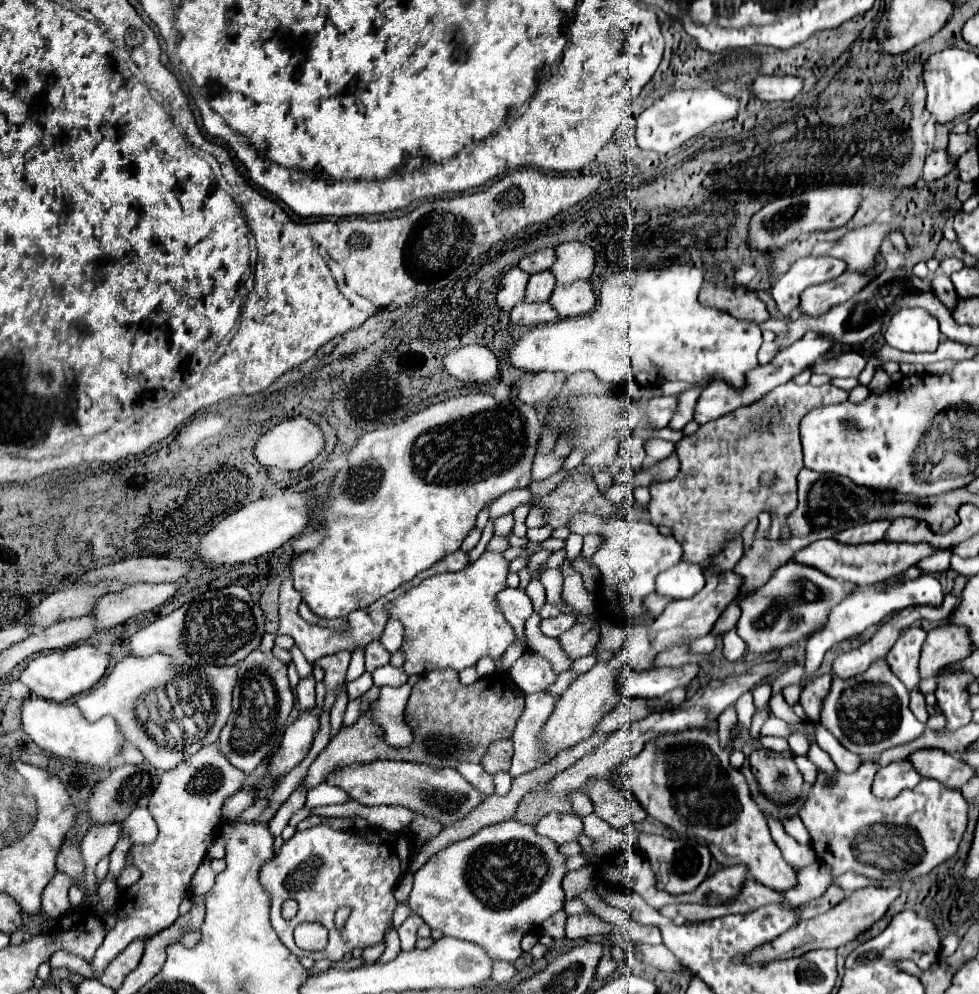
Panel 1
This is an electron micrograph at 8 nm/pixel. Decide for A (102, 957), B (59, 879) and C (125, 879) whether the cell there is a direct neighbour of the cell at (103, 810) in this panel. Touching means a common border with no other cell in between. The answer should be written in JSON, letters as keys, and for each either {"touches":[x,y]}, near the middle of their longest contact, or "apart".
{"A":{"touches":[153,791]},"B":"apart","C":"apart"}

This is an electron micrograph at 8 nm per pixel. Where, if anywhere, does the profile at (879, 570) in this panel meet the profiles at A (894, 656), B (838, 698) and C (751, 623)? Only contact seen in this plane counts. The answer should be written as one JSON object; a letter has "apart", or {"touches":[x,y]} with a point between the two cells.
{"A":"apart","B":"apart","C":{"touches":[822,573]}}

